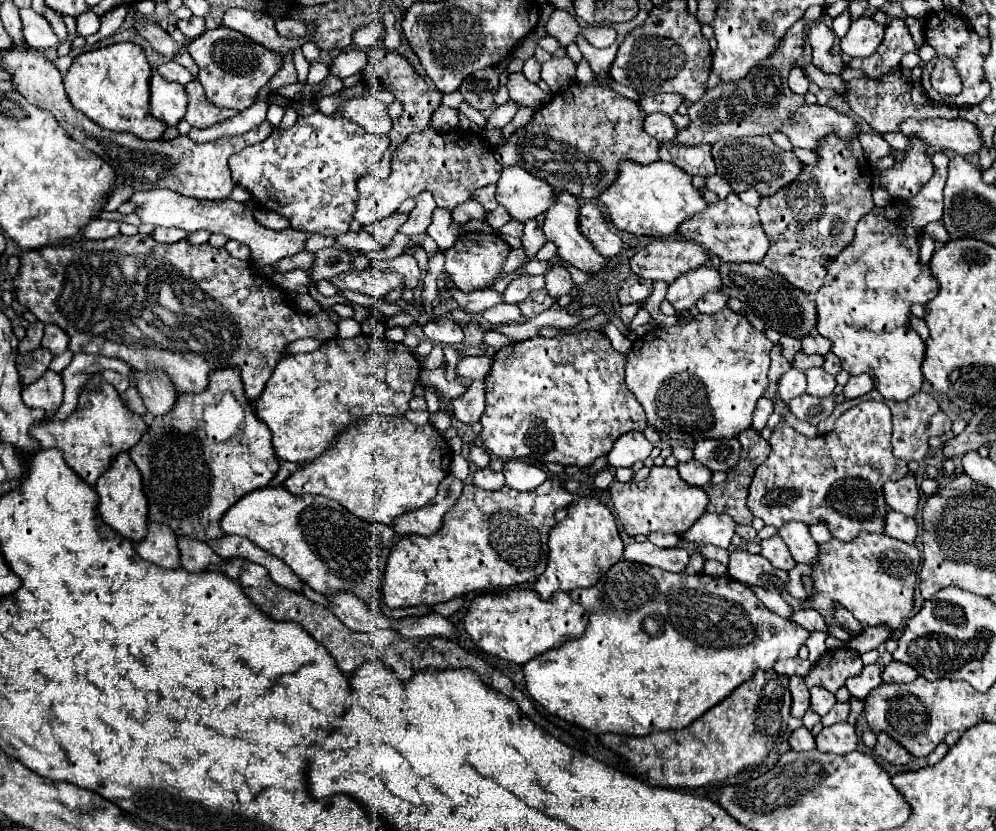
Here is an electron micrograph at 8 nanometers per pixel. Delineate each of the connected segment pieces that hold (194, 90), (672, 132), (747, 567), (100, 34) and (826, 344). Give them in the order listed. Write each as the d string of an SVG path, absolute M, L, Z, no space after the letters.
M192 80L186 84L186 94L188 94L188 112L186 112L186 122L196 128L208 128L212 124L218 124L238 112L228 110L228 108L218 108L210 104L204 96L204 88L198 80Z
M654 112L654 114L646 116L644 132L654 136L658 142L670 142L676 136L676 126L668 114Z
M746 550L730 552L728 576L752 586L760 586L770 592L784 592L790 584L788 572L774 568L764 556L750 554Z
M118 6L118 8L110 10L110 12L102 18L102 26L100 26L100 30L98 30L94 36L96 36L98 40L110 36L110 34L124 22L124 18L126 18L126 8L128 8L128 6Z
M810 334L806 338L802 338L802 352L806 354L826 354L830 350L830 340L820 336L820 334Z

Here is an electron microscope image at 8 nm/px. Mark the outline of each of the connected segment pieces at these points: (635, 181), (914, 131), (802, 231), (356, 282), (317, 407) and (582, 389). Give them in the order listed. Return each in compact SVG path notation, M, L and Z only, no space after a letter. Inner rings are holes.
M622 160L614 184L598 196L598 202L606 206L608 218L618 230L664 238L674 234L680 222L706 208L704 198L690 180L690 174L670 162L658 160L652 164L634 164L632 160Z
M906 118L898 132L902 132L908 138L918 138L928 146L952 150L960 156L976 154L980 150L980 136L972 122L968 120L944 120L944 118Z
M828 136L816 152L820 154L818 166L806 166L794 182L774 196L762 198L758 206L762 228L770 240L762 264L806 294L818 292L824 284L828 260L850 244L858 220L874 208L872 172L858 140L846 144L836 136Z
M368 266L360 272L334 276L334 286L340 290L356 290L356 292L368 294L376 300L382 300L384 296L388 296L390 290L404 288L404 280L398 272L392 272L392 270L384 272L384 270L376 270L376 268Z
M360 334L352 340L334 338L314 352L284 356L256 402L256 416L270 428L272 446L280 460L306 464L322 456L336 442L338 434L346 430L346 426L354 426L370 416L404 416L412 390L418 382L420 368L420 362L404 344L368 334Z
M582 330L554 338L530 338L514 342L496 352L490 374L486 376L486 410L480 418L482 446L502 458L530 458L534 466L556 462L562 466L590 466L596 458L606 456L612 444L626 432L644 430L646 416L638 400L624 384L626 356L612 348L610 340L596 330Z

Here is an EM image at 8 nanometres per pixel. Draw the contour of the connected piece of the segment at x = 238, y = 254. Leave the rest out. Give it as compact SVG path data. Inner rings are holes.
M228 240L224 248L226 248L226 250L230 252L230 256L234 256L234 258L242 258L242 260L248 260L248 258L250 258L250 248L246 248L246 244L238 244L238 240L236 240L236 242L234 242L234 240Z

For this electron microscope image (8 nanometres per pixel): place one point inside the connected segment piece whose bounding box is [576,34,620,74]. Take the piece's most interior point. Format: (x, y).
(600, 60)

